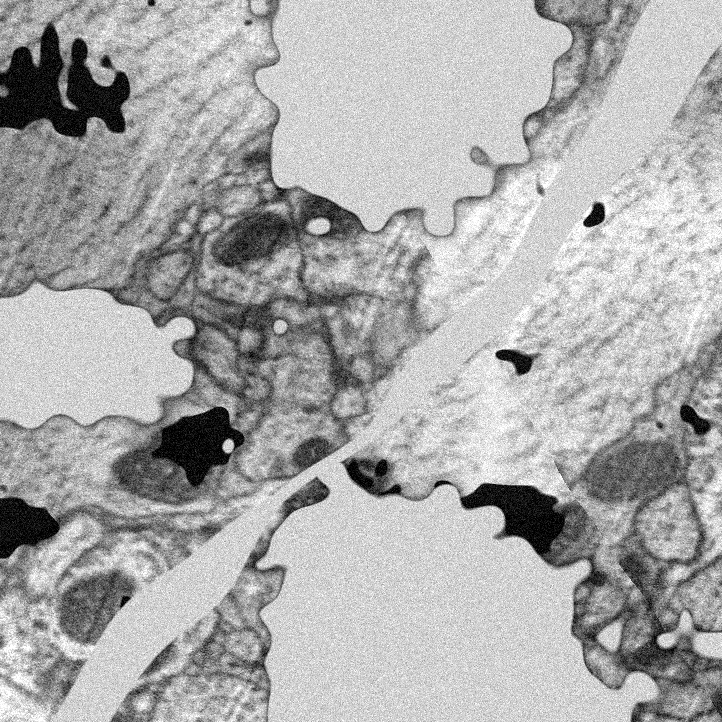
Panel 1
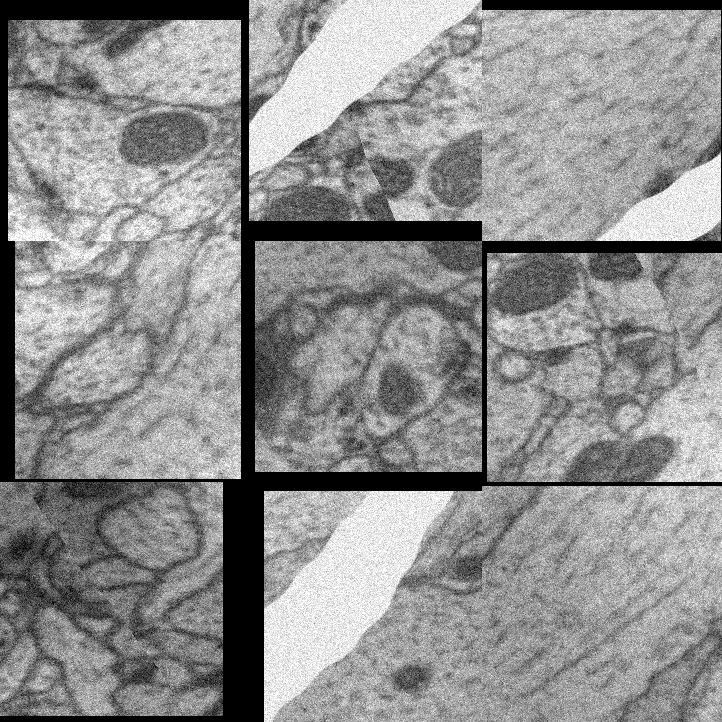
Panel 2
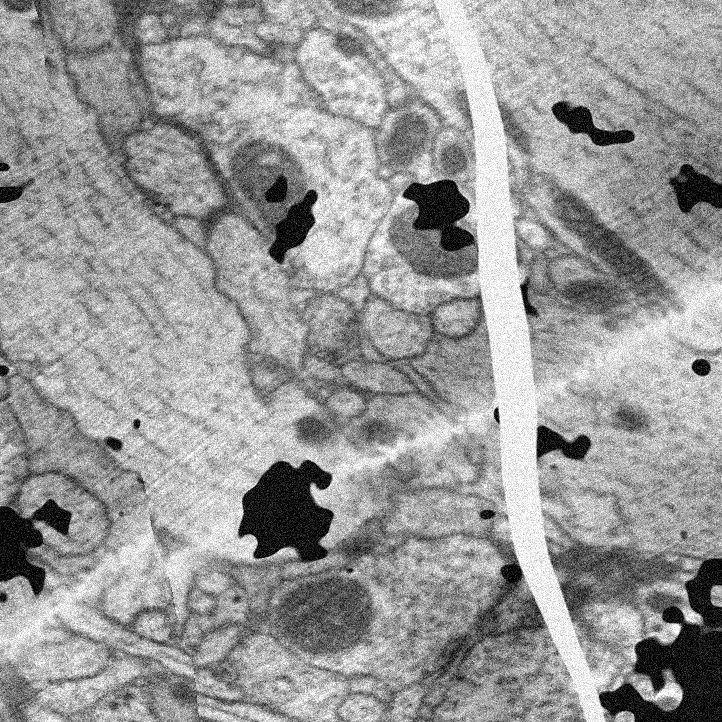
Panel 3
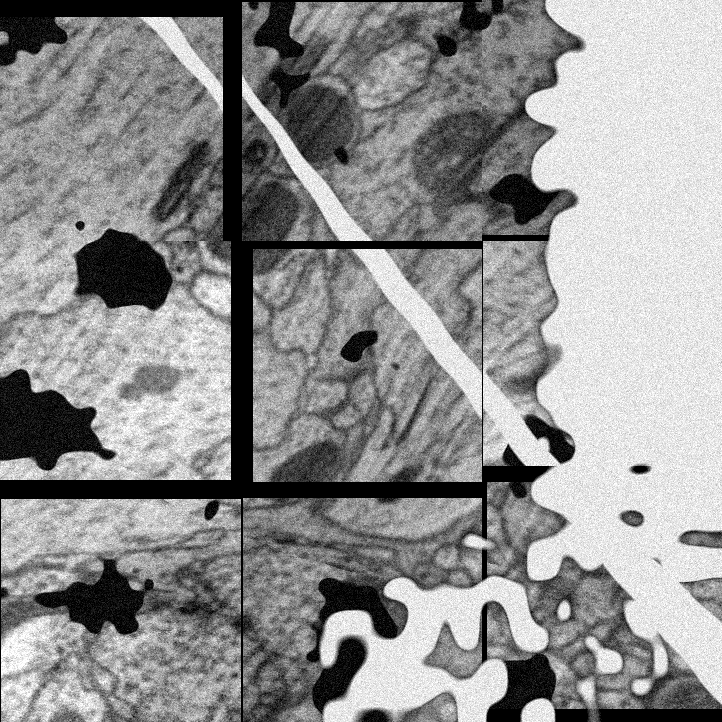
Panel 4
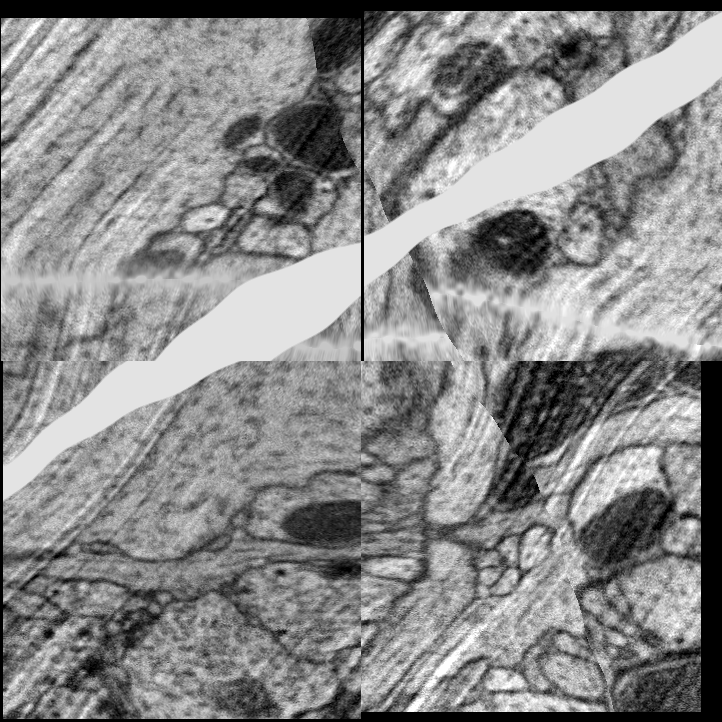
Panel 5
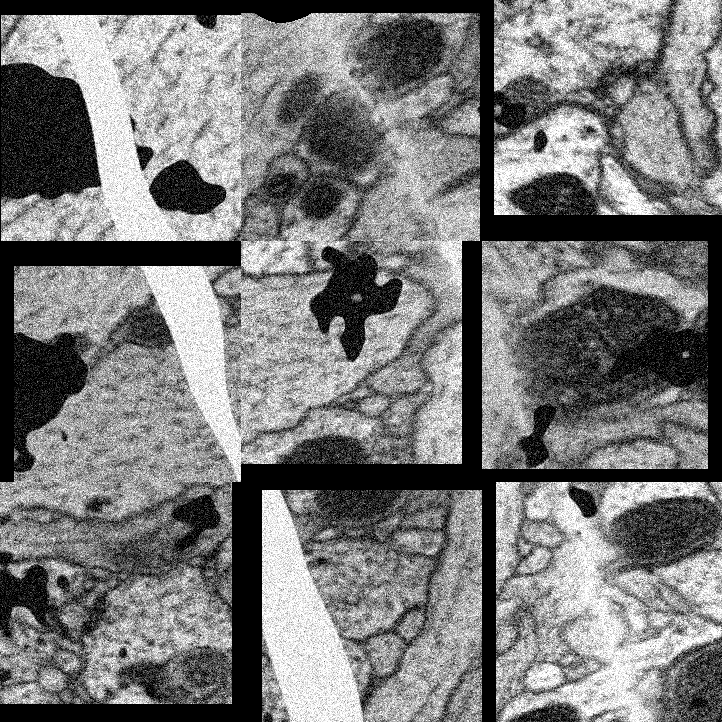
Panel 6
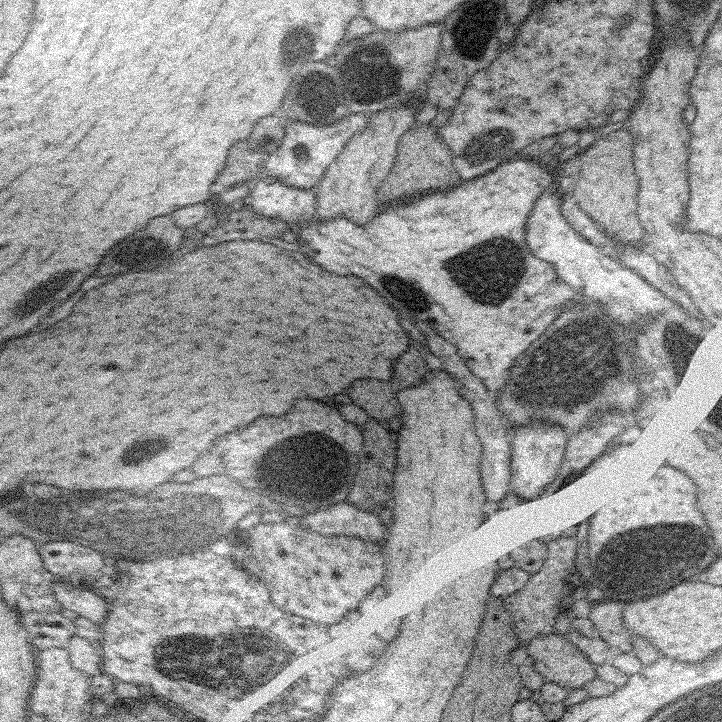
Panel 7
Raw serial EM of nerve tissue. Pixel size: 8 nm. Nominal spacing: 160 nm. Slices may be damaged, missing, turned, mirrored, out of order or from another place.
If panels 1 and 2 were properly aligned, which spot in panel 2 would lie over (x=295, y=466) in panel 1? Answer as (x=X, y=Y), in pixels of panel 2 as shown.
(x=572, y=472)

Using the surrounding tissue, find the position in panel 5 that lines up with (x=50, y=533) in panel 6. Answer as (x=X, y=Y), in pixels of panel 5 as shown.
(x=111, y=557)

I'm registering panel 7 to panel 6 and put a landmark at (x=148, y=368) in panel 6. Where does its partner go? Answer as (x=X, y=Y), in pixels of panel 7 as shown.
(x=132, y=295)

